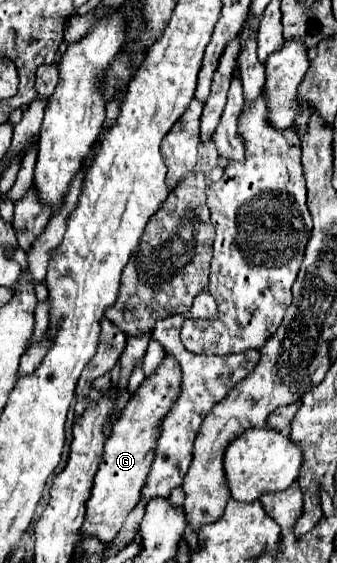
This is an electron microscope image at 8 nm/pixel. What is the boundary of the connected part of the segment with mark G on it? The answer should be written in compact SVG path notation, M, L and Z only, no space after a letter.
M165 356L157 374L147 378L141 384L137 394L131 396L121 418L113 424L113 432L109 440L105 442L99 470L93 480L91 496L87 500L85 522L79 530L81 540L87 536L95 536L103 544L111 542L117 536L127 514L139 502L141 486L145 484L145 478L153 460L153 452L155 452L155 442L159 438L159 422L163 420L163 416L169 412L171 404L179 396L179 384L181 384L179 366L171 356Z

